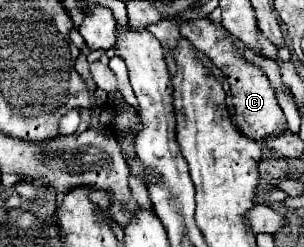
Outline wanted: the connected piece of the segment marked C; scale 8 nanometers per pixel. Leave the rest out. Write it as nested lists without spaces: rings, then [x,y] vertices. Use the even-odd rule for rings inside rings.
[[[208,16],[184,20],[178,24],[178,28],[180,28],[180,34],[188,38],[204,56],[208,56],[212,64],[220,68],[222,74],[228,78],[236,126],[240,128],[244,136],[254,140],[264,140],[266,136],[280,136],[282,132],[286,132],[286,118],[276,100],[276,92],[268,82],[268,76],[256,64],[244,58],[244,50],[234,44],[236,38],[226,28],[214,24]]]

